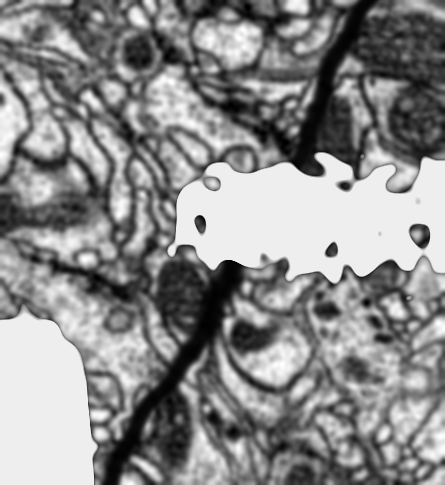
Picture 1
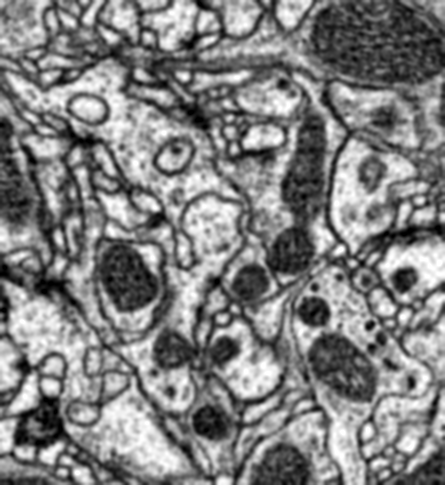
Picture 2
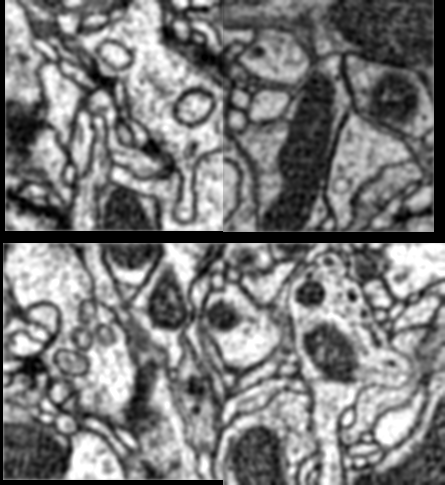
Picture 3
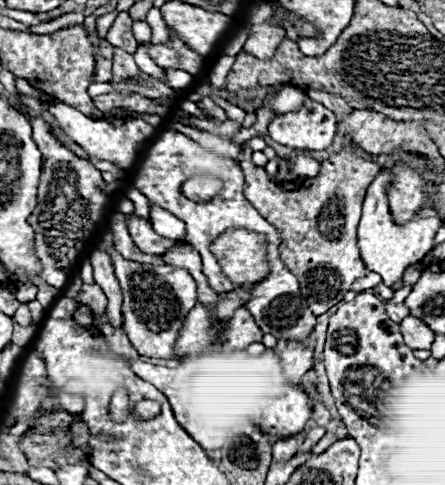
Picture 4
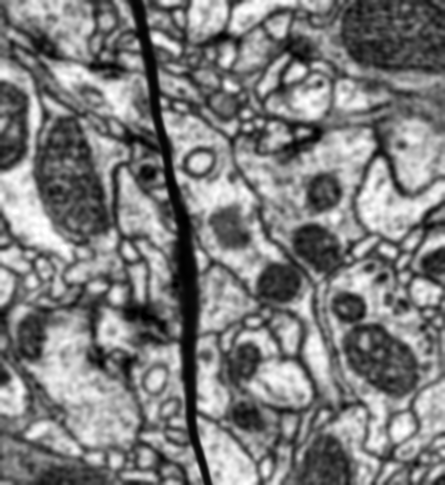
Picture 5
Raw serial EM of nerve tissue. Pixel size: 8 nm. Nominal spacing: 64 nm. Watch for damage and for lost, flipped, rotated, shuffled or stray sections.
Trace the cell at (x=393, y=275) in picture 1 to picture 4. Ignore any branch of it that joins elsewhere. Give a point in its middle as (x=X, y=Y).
(x=396, y=312)

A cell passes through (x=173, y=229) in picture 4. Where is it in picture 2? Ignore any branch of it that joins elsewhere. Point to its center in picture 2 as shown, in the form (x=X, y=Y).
(x=143, y=202)

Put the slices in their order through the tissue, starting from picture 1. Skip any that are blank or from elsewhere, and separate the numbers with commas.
1, 3, 2, 4, 5

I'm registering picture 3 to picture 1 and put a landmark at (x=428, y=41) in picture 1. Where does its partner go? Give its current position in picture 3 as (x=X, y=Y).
(x=413, y=19)

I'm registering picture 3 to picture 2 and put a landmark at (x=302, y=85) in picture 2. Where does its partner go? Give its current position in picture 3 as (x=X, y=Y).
(x=312, y=57)

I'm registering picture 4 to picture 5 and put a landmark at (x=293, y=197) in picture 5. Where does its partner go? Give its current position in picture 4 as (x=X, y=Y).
(x=303, y=230)

